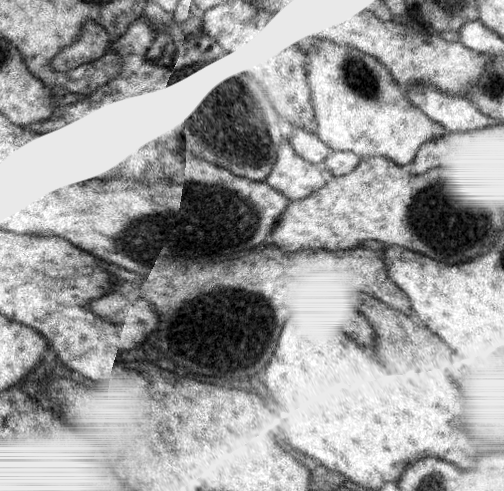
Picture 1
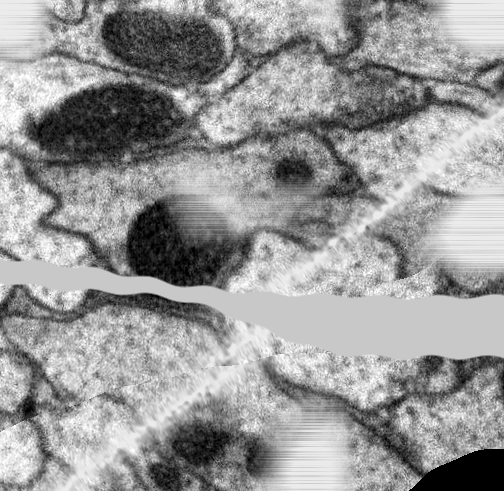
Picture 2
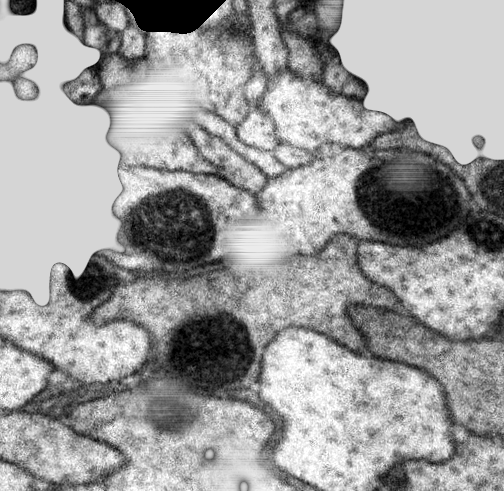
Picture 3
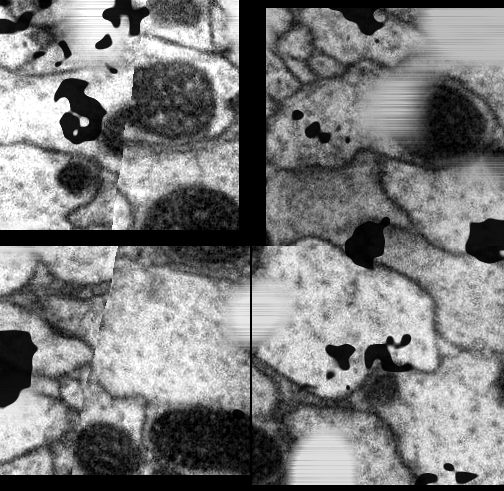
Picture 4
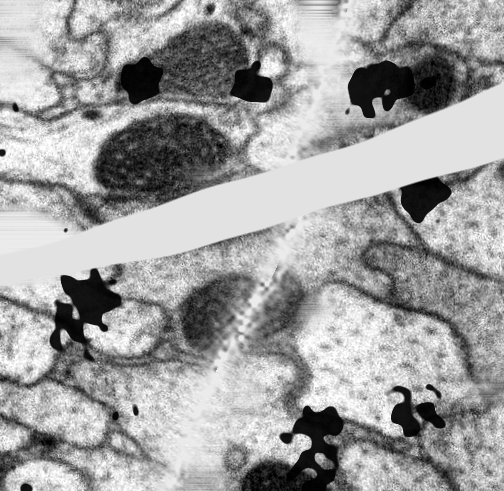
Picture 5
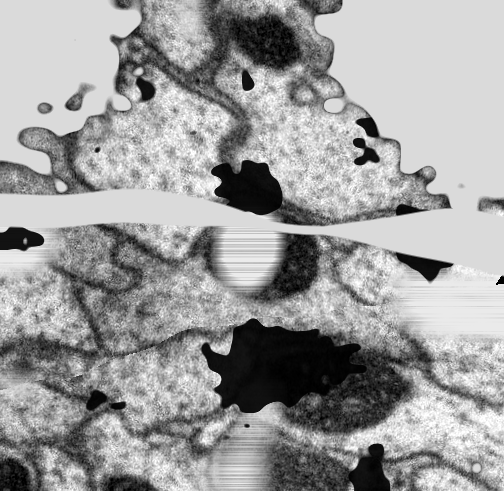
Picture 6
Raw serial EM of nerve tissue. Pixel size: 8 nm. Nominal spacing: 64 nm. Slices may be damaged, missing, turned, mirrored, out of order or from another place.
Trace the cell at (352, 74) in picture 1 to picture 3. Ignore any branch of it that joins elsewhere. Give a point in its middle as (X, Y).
(307, 114)

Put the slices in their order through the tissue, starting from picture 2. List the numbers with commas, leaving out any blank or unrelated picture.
2, 6, 5, 1, 4, 3

